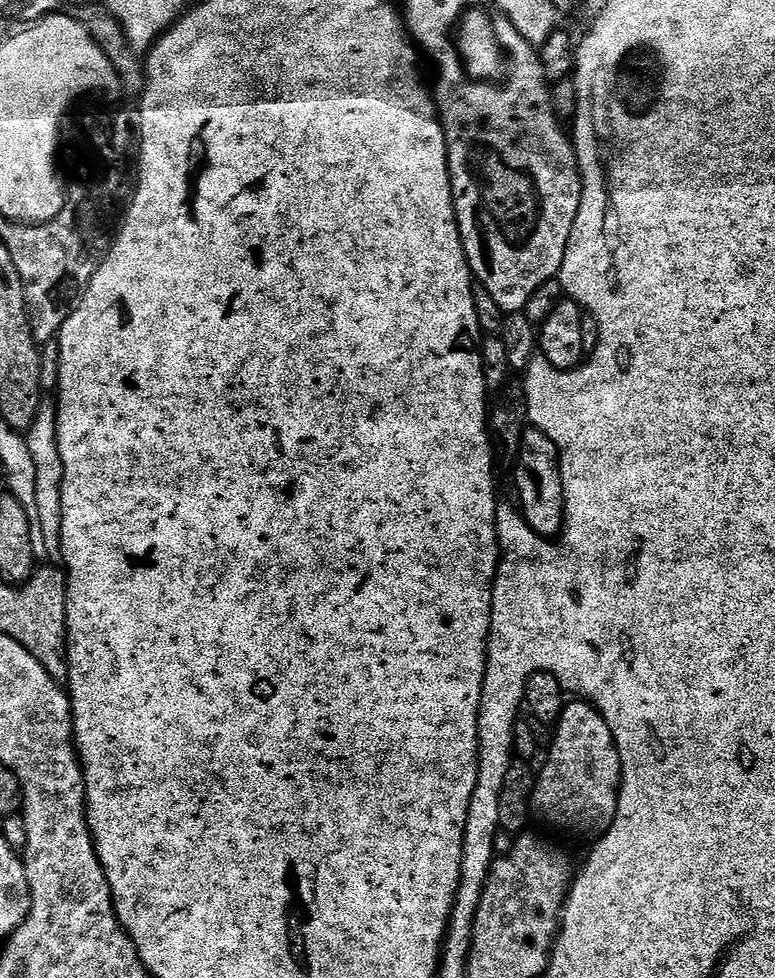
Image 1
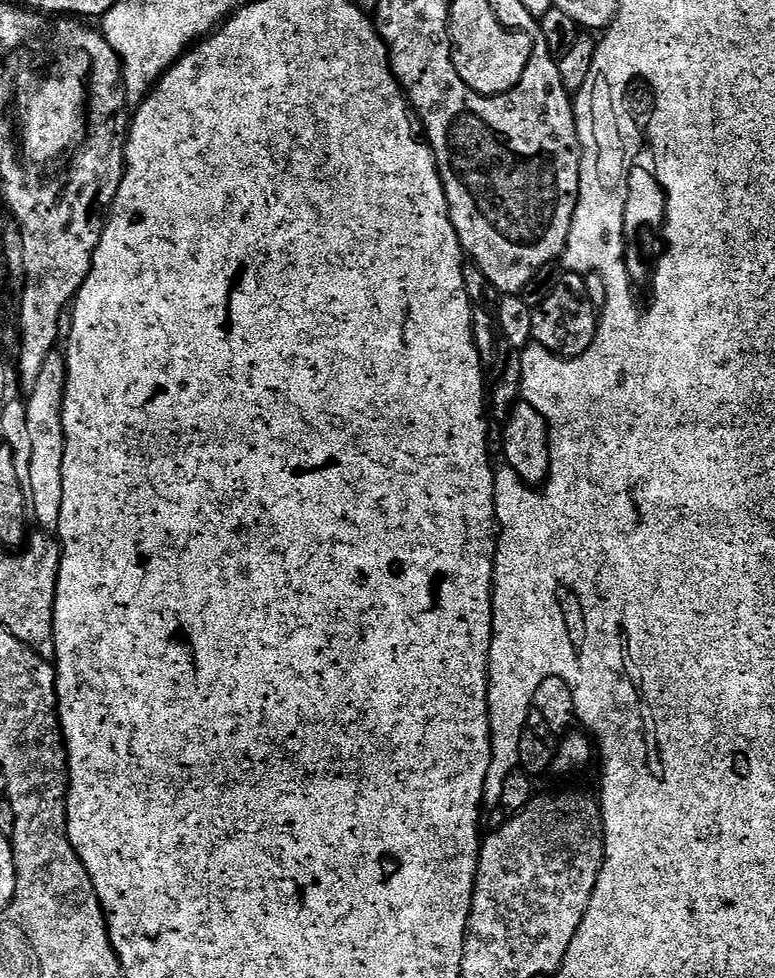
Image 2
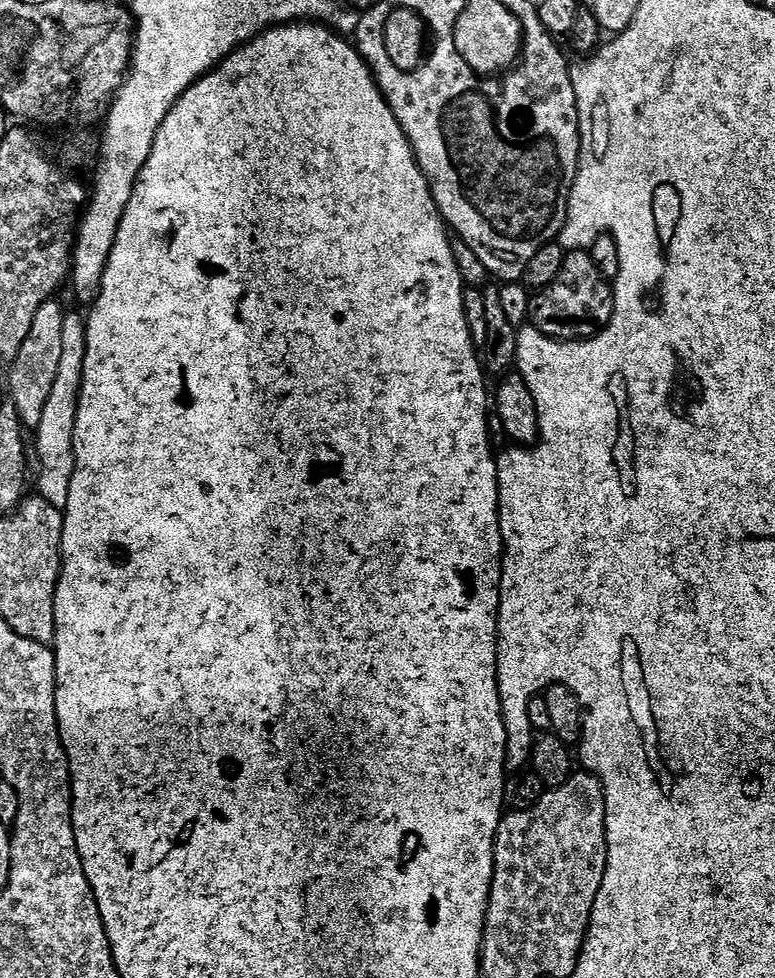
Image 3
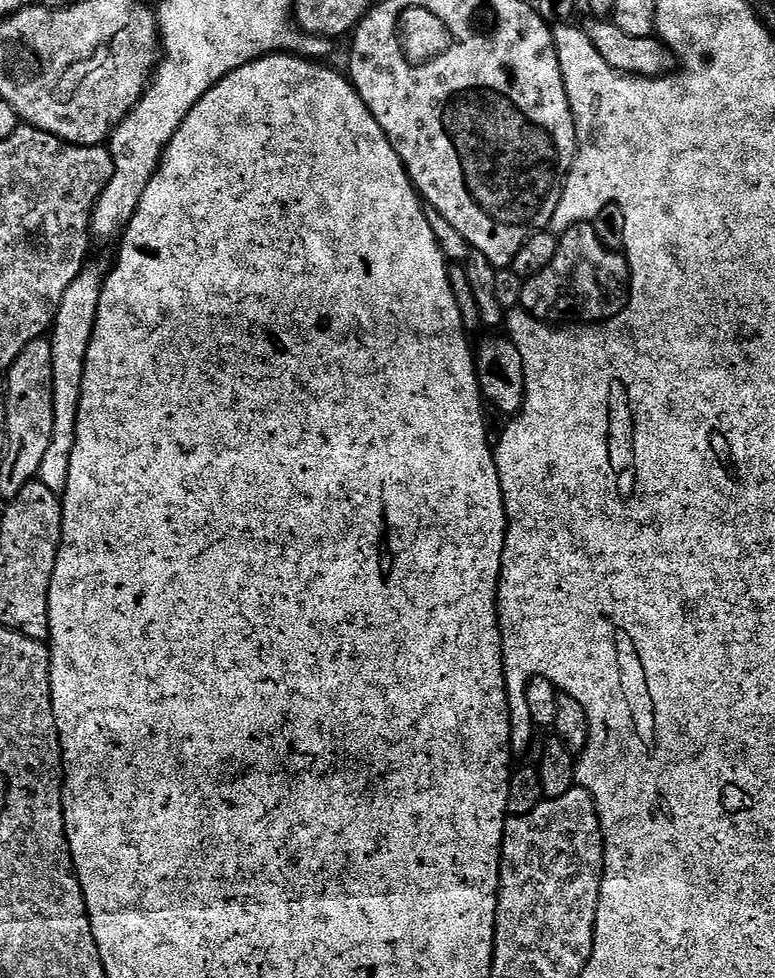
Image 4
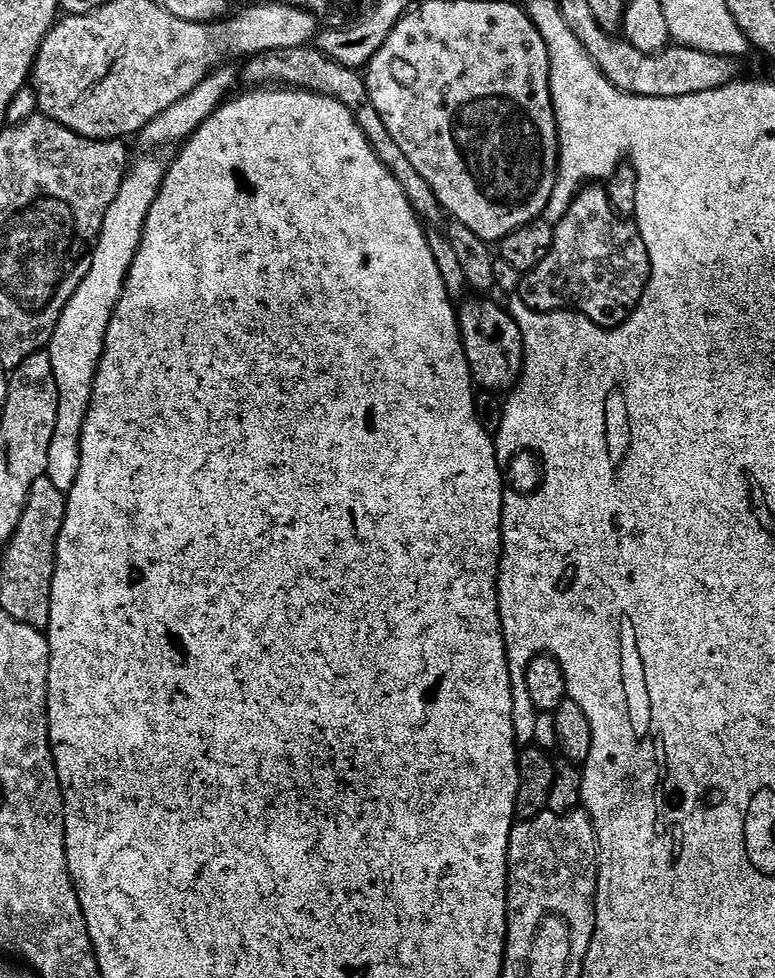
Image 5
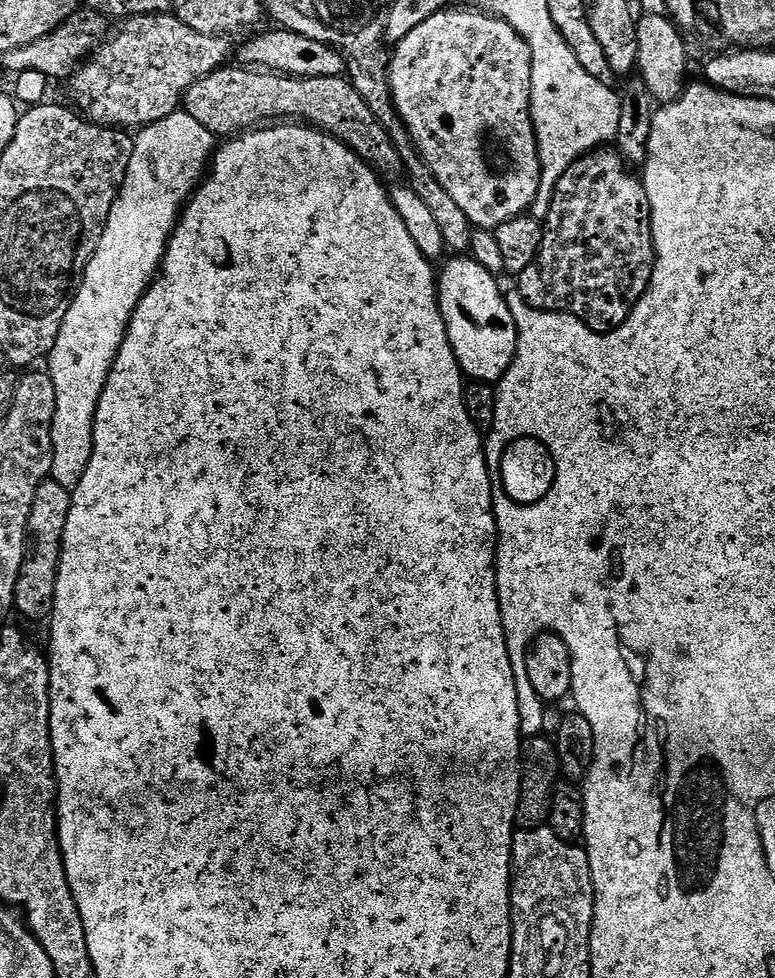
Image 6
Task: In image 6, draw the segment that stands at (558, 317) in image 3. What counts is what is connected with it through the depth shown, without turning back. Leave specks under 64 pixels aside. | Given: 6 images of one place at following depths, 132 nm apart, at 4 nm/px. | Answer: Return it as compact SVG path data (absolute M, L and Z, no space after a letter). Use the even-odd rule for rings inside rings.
M601 146L579 156L558 178L556 193L543 221L542 246L530 266L519 273L518 290L531 308L568 312L601 334L620 328L652 280L656 251L652 245L652 211L643 179L618 151Z

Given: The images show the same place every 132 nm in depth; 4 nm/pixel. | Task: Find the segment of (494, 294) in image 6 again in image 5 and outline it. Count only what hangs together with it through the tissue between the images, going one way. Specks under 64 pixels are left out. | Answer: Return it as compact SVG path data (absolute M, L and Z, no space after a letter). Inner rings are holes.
M472 298L469 304L460 304L460 340L464 344L464 353L468 359L468 368L473 381L481 389L497 394L507 393L516 387L520 372L524 369L524 336L516 325L511 311L491 304L488 298Z

